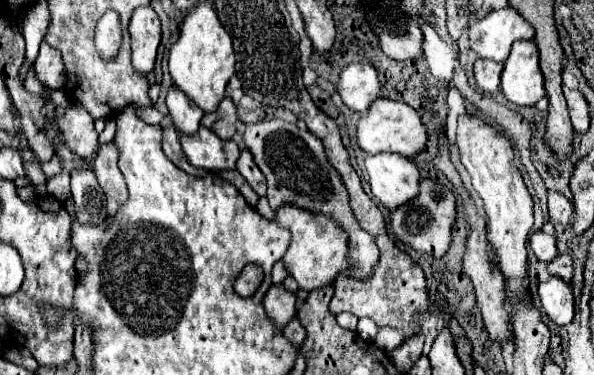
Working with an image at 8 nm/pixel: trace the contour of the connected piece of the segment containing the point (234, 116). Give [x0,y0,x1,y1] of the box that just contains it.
[202,97,238,139]

